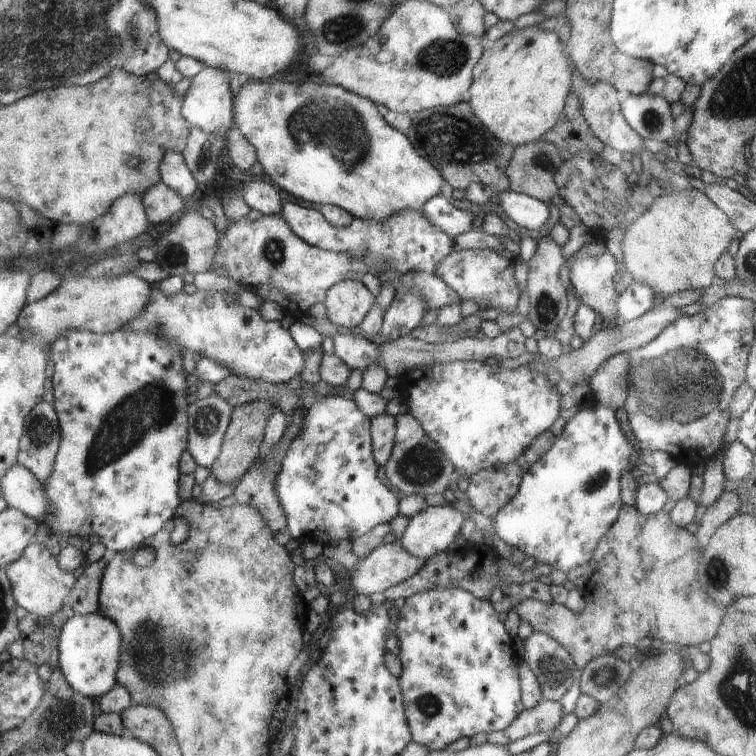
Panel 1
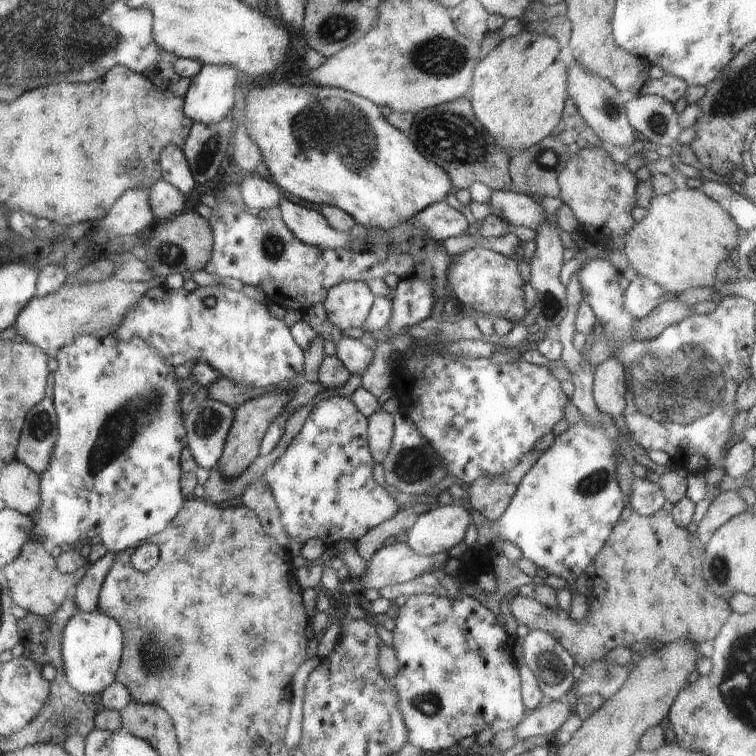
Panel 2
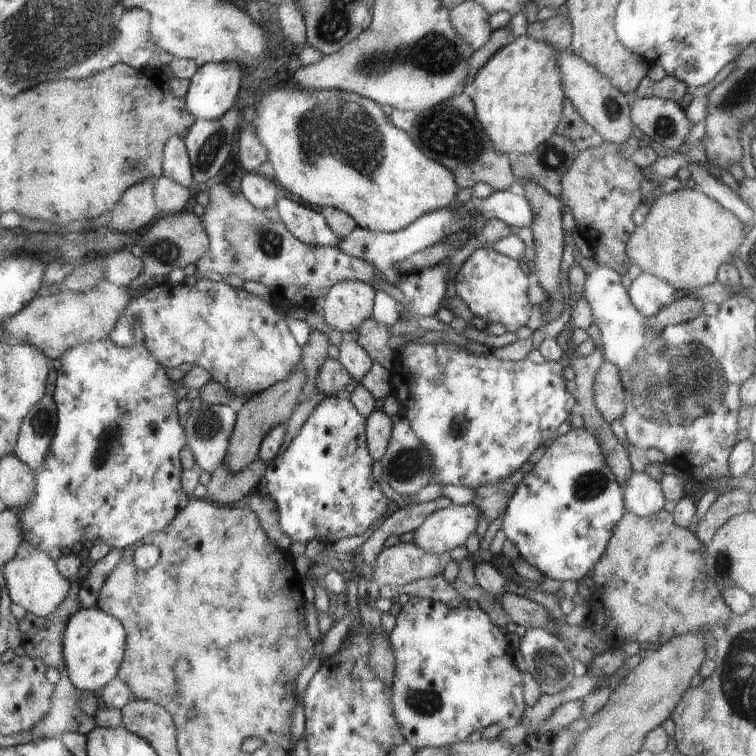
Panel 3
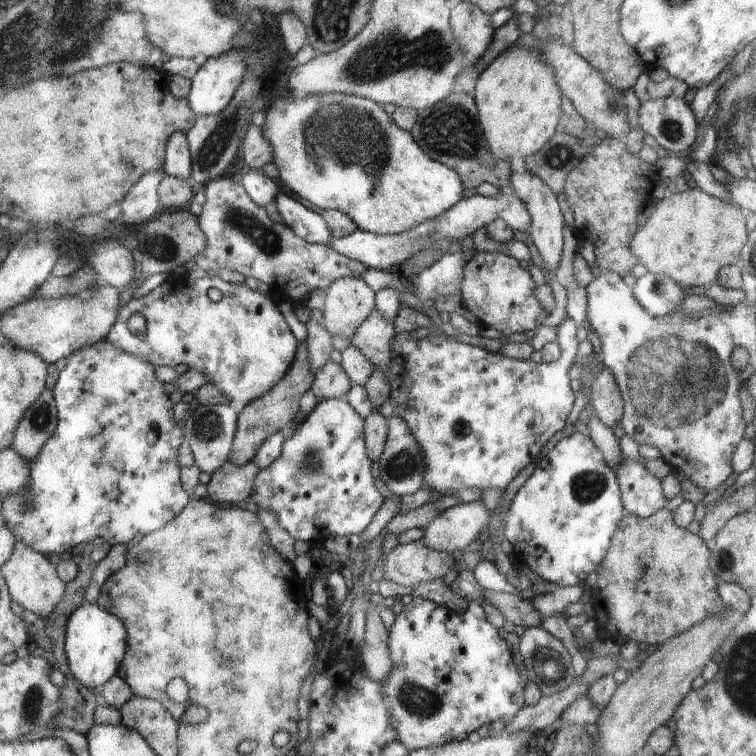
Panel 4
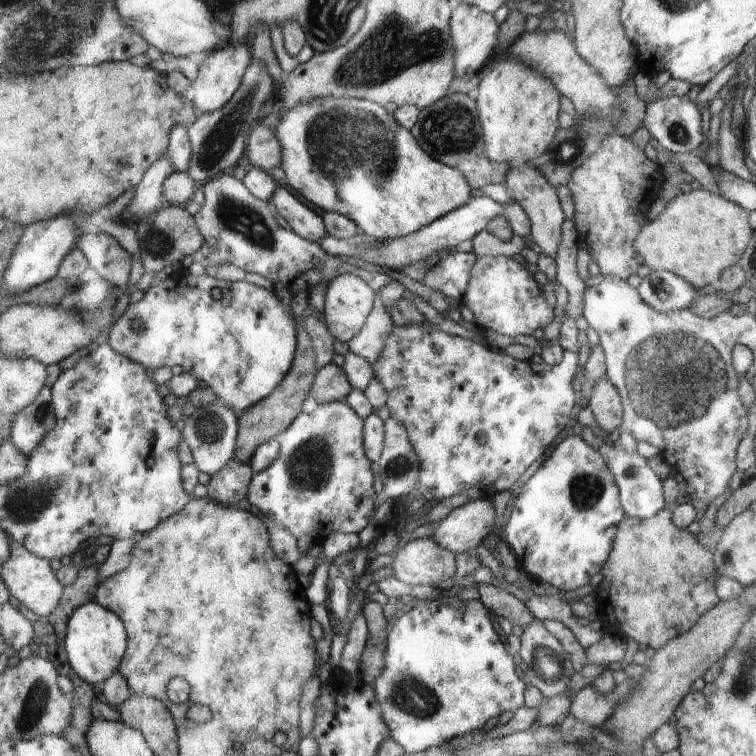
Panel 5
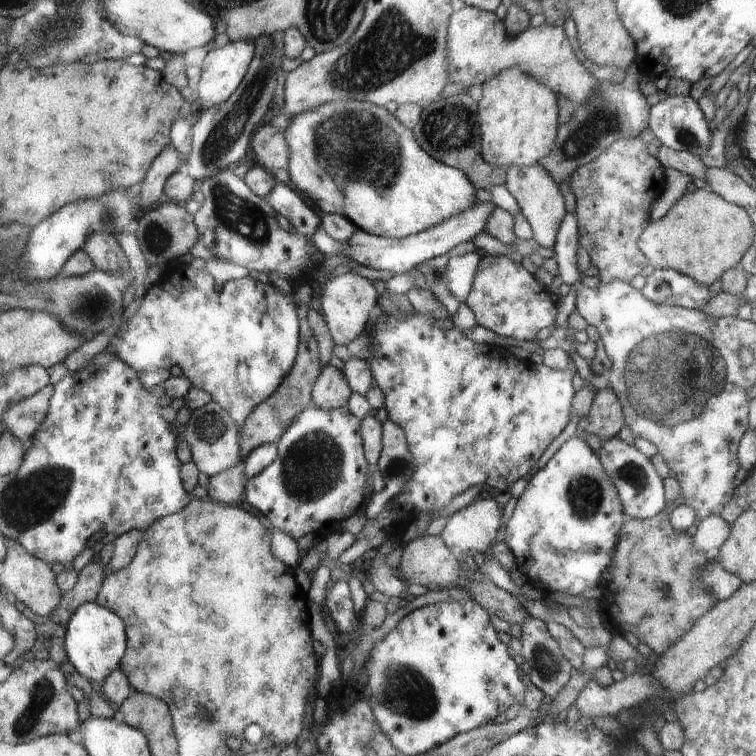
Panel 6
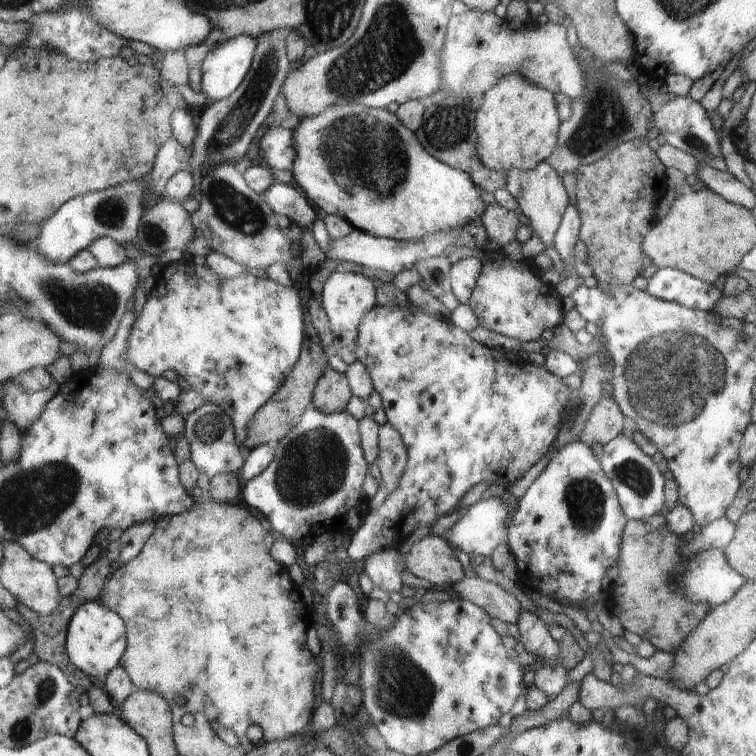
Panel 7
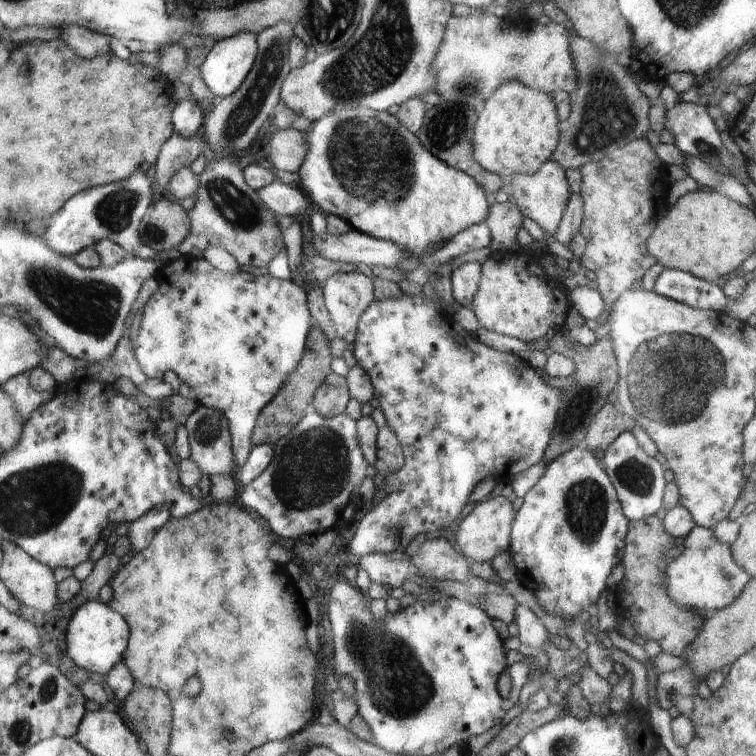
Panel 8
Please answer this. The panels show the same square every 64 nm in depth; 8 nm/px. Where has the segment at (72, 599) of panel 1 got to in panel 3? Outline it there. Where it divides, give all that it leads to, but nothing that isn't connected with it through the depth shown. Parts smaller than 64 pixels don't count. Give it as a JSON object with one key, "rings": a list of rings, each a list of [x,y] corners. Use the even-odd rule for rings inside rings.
{"rings":[[[112,548],[110,552],[94,563],[88,576],[80,581],[80,592],[78,592],[81,608],[94,608],[97,606],[99,592],[108,575],[116,566],[122,564],[123,550]]]}

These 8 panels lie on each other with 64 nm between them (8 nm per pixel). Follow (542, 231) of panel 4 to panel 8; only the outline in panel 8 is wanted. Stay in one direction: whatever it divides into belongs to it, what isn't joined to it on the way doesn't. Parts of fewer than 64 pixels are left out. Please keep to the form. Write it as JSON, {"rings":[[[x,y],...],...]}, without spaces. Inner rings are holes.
{"rings":[[[555,160],[544,162],[542,168],[536,174],[516,174],[506,182],[506,188],[510,193],[511,200],[523,212],[534,220],[546,234],[552,236],[559,227],[564,210],[570,198],[569,183],[564,168]]]}

